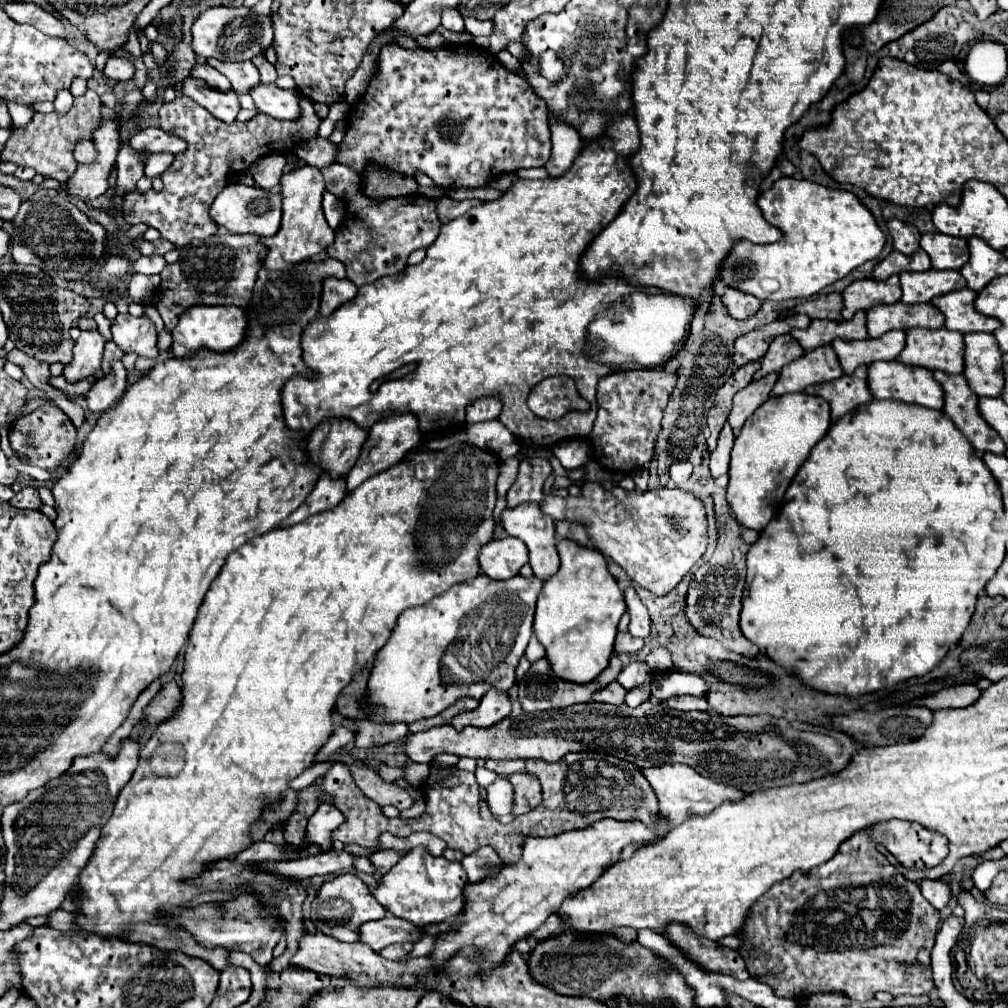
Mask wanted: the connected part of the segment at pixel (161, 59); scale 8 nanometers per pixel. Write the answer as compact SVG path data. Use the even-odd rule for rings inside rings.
M154 42L154 44L150 46L150 52L152 52L152 56L154 56L154 60L156 60L158 66L166 66L166 64L168 64L168 52L166 52L166 48L164 48L162 44Z

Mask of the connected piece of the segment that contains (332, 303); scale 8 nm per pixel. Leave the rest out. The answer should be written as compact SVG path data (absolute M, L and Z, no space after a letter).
M326 276L322 282L322 298L320 298L320 312L322 314L332 314L342 302L348 302L354 298L358 288L350 280L338 280L332 276Z

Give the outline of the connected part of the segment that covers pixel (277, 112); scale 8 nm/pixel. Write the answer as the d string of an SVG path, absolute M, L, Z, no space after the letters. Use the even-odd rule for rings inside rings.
M258 84L250 90L258 112L270 114L276 120L300 118L300 90L282 90L276 84Z

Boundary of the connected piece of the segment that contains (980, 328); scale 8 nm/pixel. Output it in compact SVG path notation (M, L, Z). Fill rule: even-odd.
M964 288L950 294L942 294L932 300L932 304L946 316L944 328L956 330L962 334L968 332L994 332L1000 322L994 318L988 318L984 314L978 314L974 310L974 298L976 292Z

